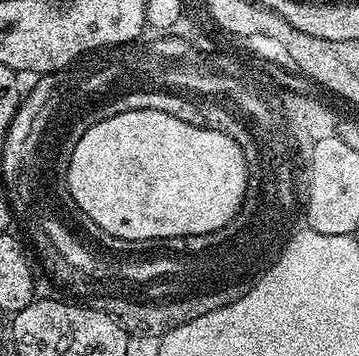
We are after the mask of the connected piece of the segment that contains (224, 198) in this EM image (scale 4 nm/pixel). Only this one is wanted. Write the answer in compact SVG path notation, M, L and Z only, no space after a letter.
M132 110L96 122L96 126L92 126L92 130L88 130L80 138L80 142L76 143L76 148L71 154L70 165L67 168L67 185L70 188L71 198L76 208L86 215L85 219L93 224L95 229L101 230L107 236L128 240L166 239L173 236L204 234L220 230L233 219L242 207L246 194L246 177L244 154L232 137L225 136L216 130L198 128L195 124L189 124L180 118L172 118L172 114L164 114L156 110Z

